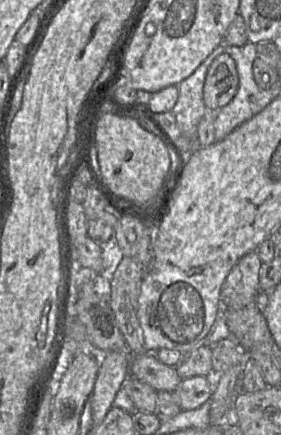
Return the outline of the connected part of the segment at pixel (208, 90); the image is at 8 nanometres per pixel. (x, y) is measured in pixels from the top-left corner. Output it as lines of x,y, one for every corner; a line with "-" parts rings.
223,53
210,65
203,88
203,101
207,109
218,111
235,96
239,77
235,61

